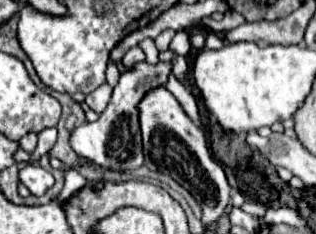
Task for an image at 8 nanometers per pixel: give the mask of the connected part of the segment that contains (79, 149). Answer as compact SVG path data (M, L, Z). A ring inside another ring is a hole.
M136 63L130 71L120 75L118 85L114 87L112 99L104 113L100 113L98 121L94 123L84 123L76 127L70 133L70 147L74 149L76 155L106 167L110 171L134 171L144 165L144 155L142 155L142 139L140 139L140 125L138 125L138 101L142 95L158 85L164 85L168 79L168 73L172 71L172 63L158 63L158 65L148 65L148 63ZM118 127L118 133L116 133Z

